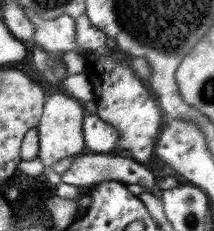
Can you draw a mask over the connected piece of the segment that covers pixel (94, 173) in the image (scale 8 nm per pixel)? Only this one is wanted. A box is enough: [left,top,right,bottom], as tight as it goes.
[61,150,162,198]

